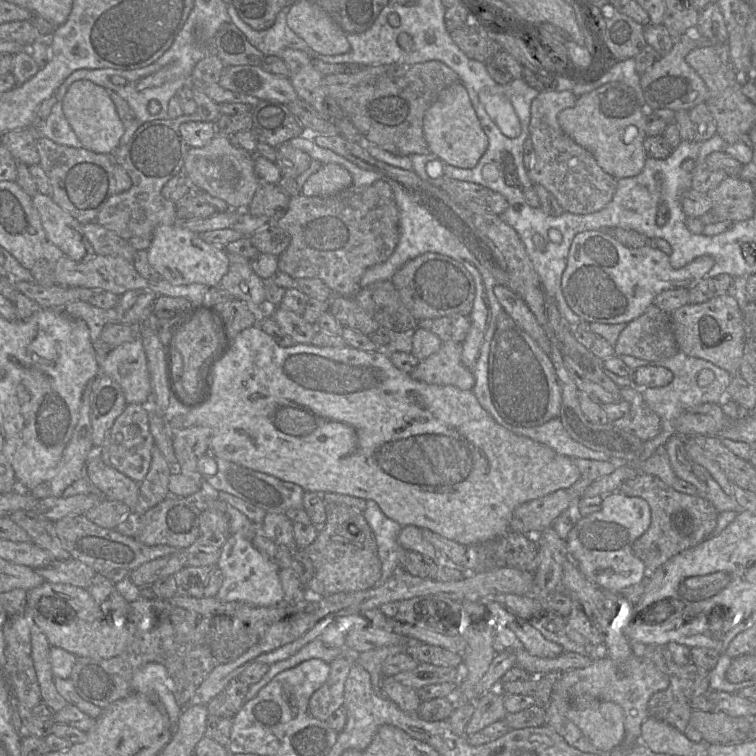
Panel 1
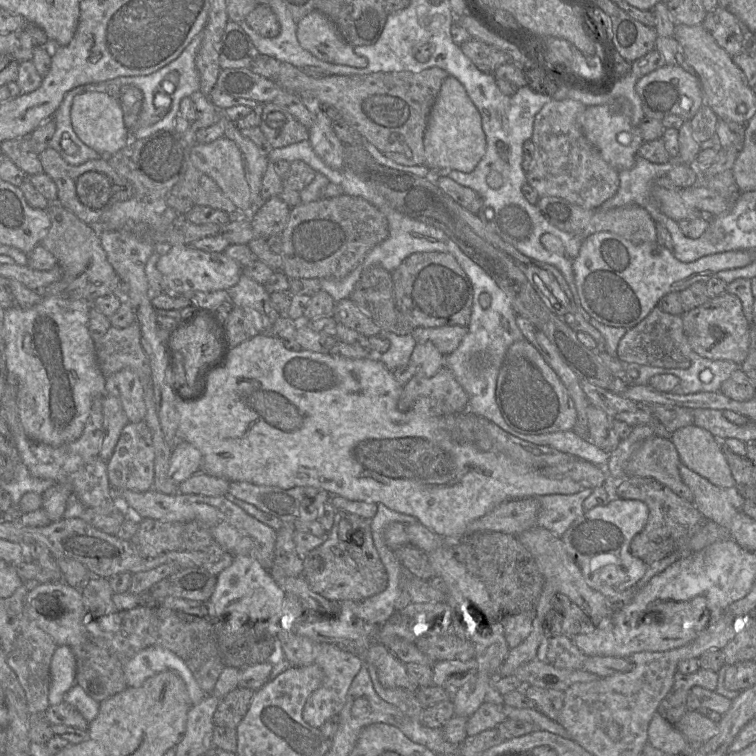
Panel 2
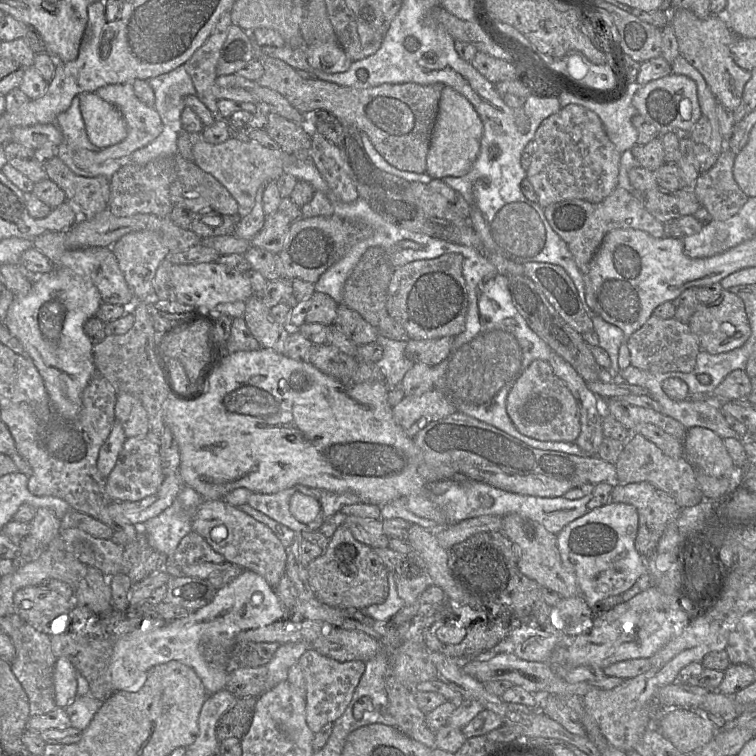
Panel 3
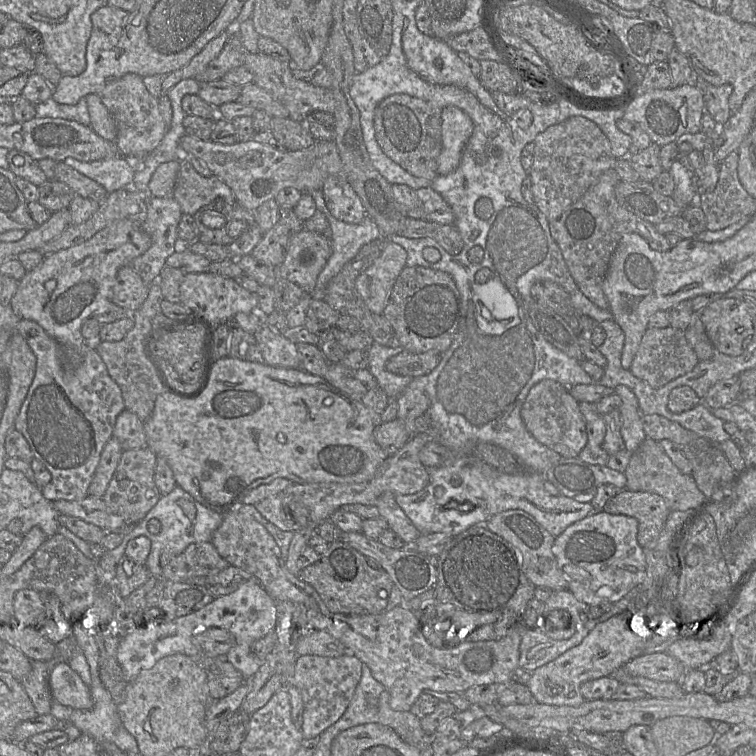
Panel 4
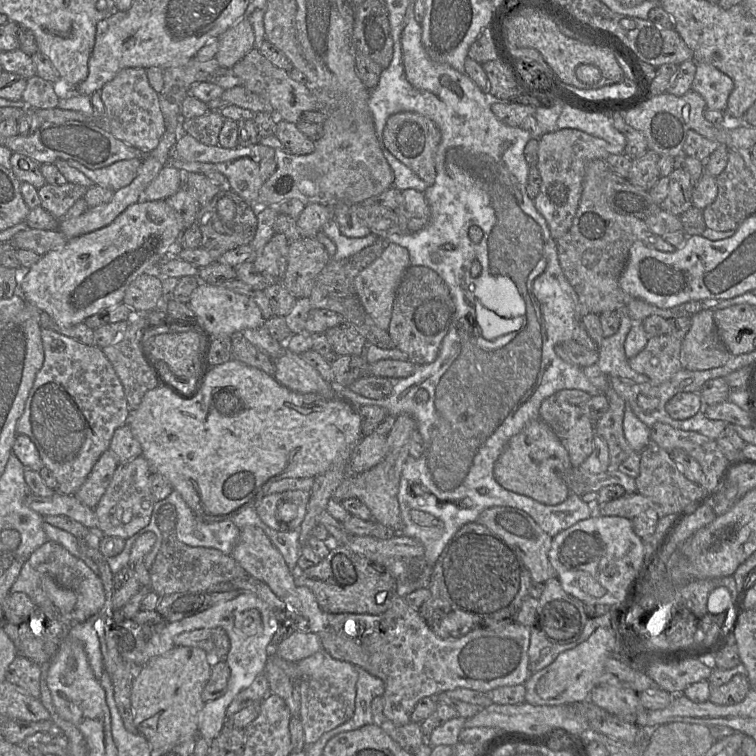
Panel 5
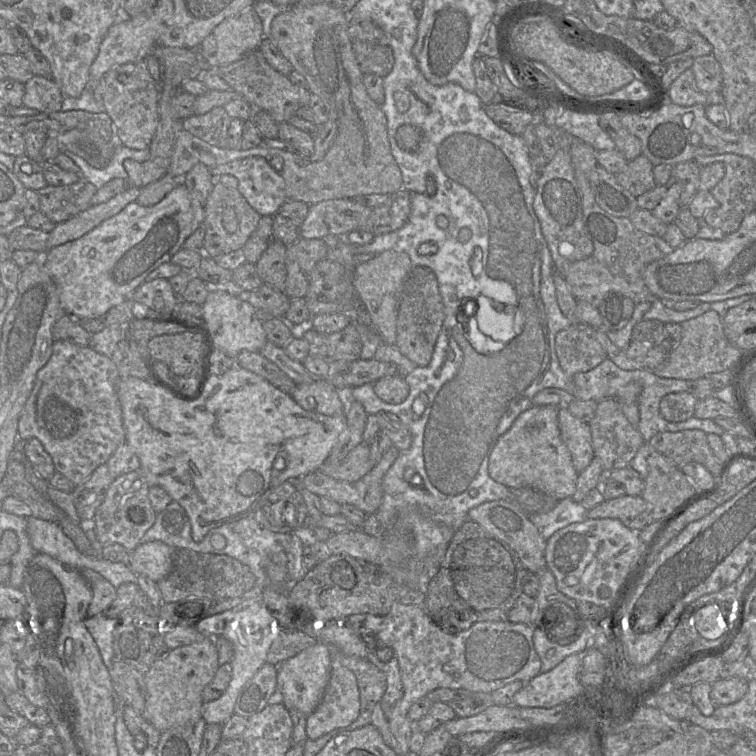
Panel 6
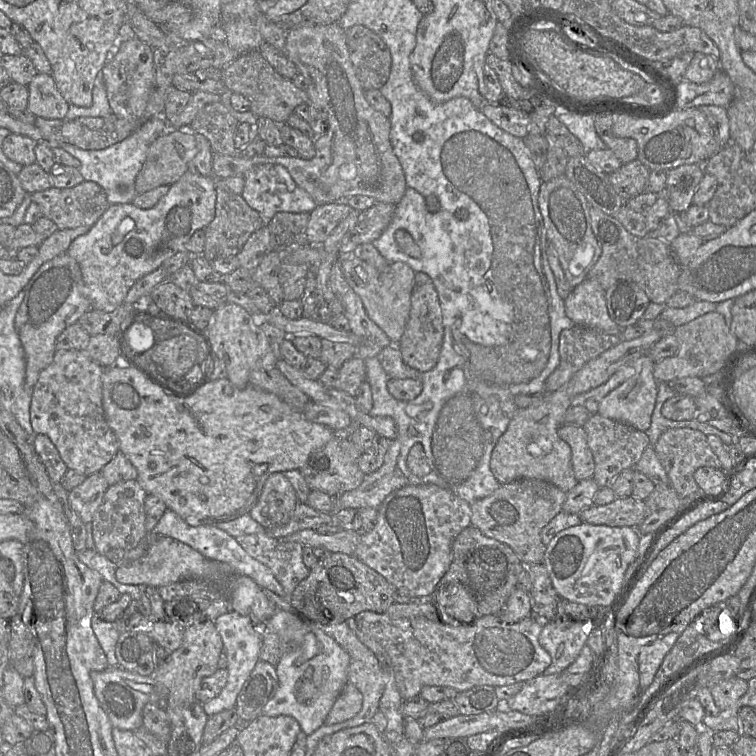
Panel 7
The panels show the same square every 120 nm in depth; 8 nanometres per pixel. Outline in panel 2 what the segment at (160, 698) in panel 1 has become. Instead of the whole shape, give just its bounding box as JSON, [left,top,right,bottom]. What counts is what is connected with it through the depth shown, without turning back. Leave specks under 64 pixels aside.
[124,646,208,705]

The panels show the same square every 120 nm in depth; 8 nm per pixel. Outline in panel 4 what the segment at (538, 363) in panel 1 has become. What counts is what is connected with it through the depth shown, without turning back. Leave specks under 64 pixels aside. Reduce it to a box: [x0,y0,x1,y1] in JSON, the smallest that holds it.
[521,380,587,457]

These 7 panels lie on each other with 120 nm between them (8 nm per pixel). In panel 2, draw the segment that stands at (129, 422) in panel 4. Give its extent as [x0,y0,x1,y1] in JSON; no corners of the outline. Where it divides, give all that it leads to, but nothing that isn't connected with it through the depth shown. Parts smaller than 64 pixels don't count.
[105,368,145,423]

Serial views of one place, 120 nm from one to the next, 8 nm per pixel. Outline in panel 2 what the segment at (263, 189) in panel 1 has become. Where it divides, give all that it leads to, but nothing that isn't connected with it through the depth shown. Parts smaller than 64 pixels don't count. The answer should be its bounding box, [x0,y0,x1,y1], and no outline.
[251,196,290,237]

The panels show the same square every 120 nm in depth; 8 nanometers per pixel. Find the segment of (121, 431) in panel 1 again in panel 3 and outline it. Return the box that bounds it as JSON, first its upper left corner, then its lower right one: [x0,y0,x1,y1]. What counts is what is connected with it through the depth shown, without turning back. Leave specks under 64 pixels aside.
[105,436,165,502]

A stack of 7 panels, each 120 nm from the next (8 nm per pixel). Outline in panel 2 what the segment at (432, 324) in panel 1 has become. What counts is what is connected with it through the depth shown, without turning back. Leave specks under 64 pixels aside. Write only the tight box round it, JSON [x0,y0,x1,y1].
[411,325,468,356]

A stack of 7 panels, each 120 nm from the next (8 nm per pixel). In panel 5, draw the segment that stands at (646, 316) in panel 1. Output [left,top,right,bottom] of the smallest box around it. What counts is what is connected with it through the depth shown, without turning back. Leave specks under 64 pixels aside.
[628,334,682,382]

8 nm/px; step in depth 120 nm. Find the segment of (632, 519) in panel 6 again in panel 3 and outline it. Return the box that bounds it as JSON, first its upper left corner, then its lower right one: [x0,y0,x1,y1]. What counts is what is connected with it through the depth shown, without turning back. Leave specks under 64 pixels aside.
[611,482,682,558]

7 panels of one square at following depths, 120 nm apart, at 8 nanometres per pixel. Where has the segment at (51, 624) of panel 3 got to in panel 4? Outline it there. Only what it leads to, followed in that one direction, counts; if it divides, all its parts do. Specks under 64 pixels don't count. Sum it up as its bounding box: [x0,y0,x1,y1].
[13,590,46,627]

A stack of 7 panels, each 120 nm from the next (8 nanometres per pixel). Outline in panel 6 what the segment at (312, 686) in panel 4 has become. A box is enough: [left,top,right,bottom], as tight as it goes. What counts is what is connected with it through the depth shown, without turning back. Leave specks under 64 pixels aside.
[306,646,360,740]

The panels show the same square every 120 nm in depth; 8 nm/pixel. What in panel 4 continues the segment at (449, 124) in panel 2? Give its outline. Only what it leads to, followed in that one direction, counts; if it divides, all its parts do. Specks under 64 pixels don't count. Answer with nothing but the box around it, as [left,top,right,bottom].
[437,106,474,175]

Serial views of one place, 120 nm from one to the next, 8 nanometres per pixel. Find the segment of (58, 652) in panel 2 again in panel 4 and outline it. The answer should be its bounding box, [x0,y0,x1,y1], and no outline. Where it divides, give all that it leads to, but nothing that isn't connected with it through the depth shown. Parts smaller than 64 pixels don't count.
[49,662,94,710]

